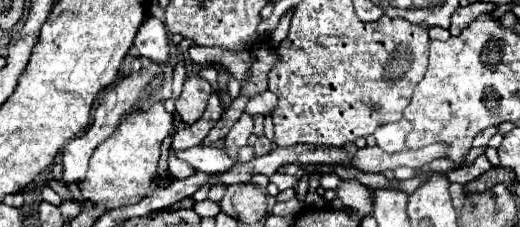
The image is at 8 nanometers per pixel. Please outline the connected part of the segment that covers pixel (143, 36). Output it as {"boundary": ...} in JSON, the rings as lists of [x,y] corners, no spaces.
{"boundary":[[[149,16],[137,36],[135,36],[135,48],[141,58],[147,58],[155,64],[169,64],[171,54],[169,54],[169,38],[165,32],[165,26],[161,20]]]}

